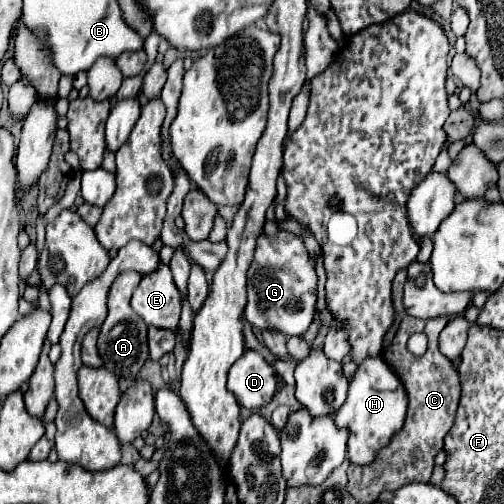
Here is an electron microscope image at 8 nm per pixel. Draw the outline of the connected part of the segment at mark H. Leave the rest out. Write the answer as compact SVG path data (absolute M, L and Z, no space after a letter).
M381 357L377 359L365 359L361 367L357 367L357 373L353 381L349 383L349 395L347 403L337 411L335 425L339 429L349 431L349 443L347 443L347 457L353 465L369 465L373 463L377 451L387 447L395 433L401 431L407 415L407 395L401 387L401 379L385 367L385 361Z

